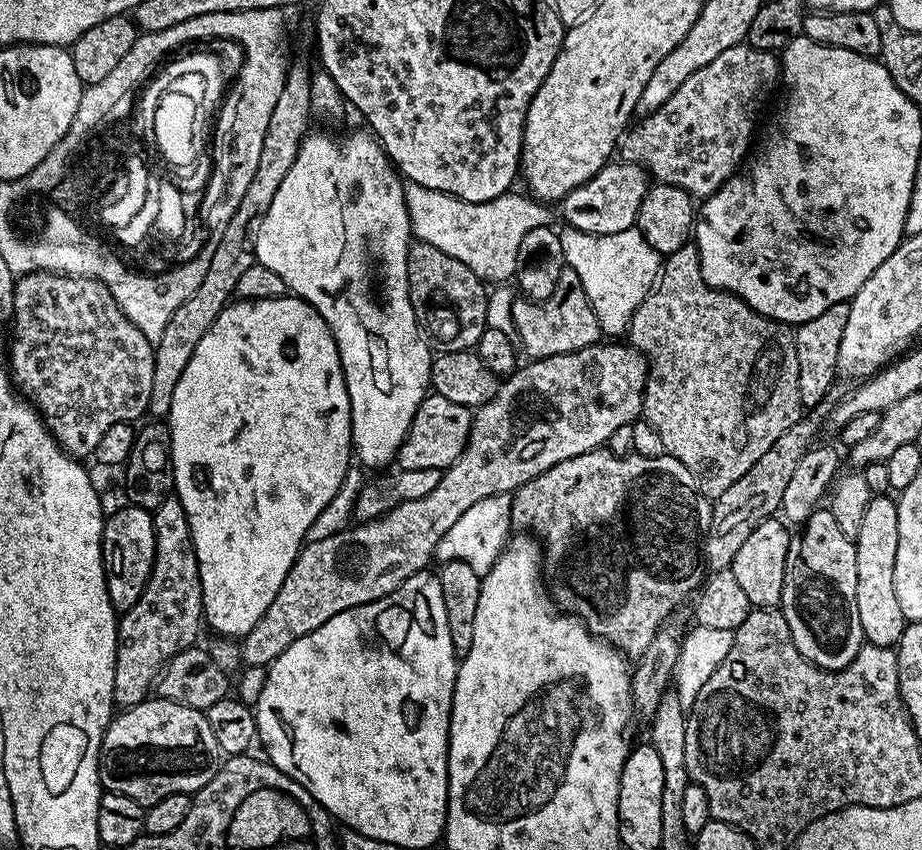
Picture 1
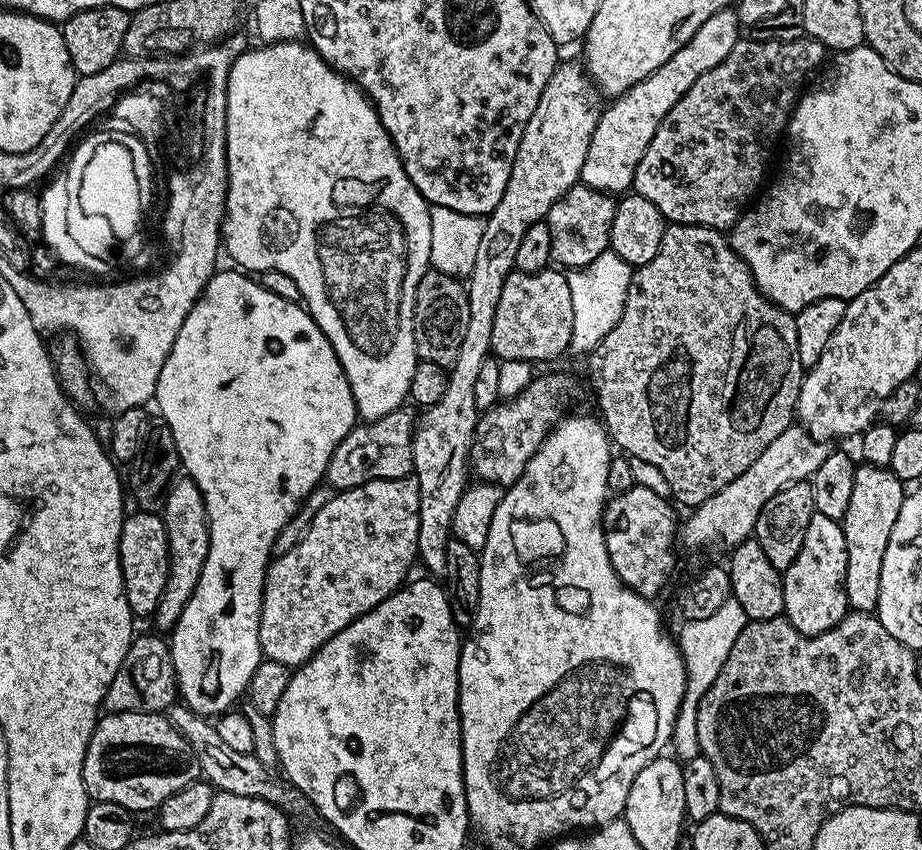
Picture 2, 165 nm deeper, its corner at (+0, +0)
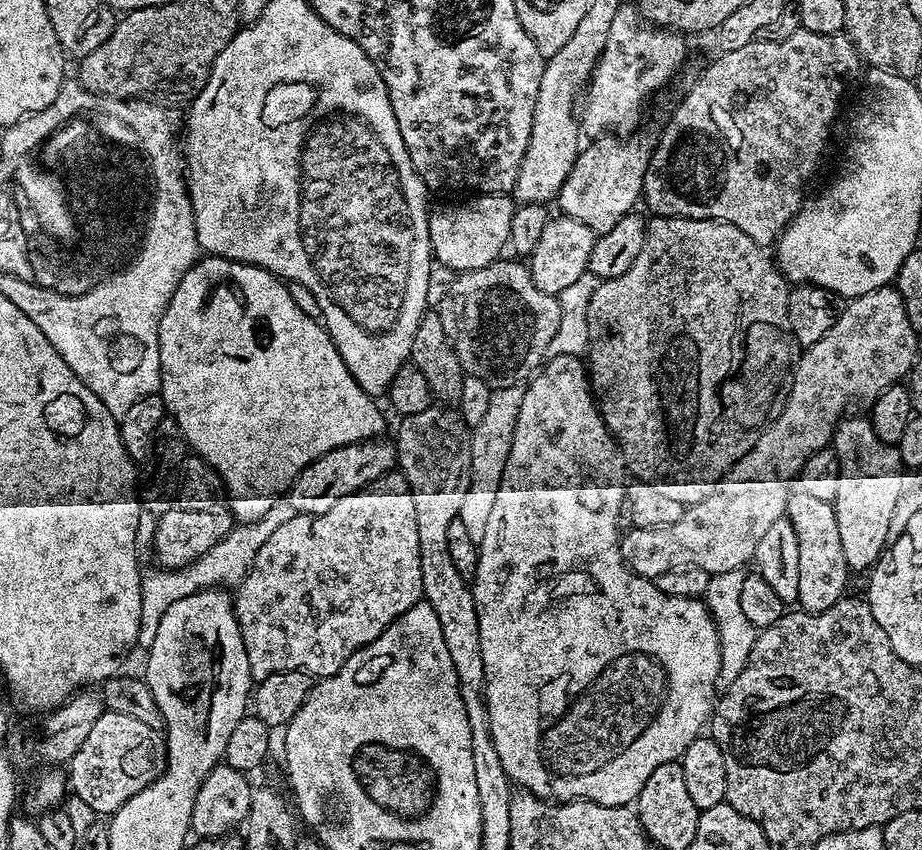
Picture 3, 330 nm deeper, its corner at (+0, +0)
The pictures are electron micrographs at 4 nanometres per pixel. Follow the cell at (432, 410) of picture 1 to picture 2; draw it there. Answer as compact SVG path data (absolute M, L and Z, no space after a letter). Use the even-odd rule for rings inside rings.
M407 407L395 408L390 414L371 422L357 423L342 438L328 463L327 483L337 490L362 486L371 480L393 480L413 475L412 435L416 432L417 413L407 412Z

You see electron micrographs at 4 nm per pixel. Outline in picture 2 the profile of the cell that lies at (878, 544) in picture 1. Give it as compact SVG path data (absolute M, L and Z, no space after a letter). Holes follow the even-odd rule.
M865 463L857 467L850 507L842 521L846 534L846 598L851 611L876 612L882 586L882 558L886 558L886 542L890 542L890 530L898 522L905 495L905 481L888 468Z

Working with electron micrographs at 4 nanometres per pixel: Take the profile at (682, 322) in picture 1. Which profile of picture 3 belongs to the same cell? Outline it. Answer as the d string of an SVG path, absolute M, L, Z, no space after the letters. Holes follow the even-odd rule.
M653 215L651 219L645 223L642 250L638 250L634 266L630 266L626 274L618 274L618 278L600 280L594 290L594 298L590 298L590 306L586 310L586 375L590 381L594 403L605 426L620 446L627 471L631 475L633 472L637 481L658 486L668 497L674 498L674 502L682 502L687 506L705 500L713 491L712 483L722 479L728 471L731 473L736 463L756 445L761 434L771 428L778 414L782 414L792 389L792 379L796 373L796 363L800 360L802 345L794 338L794 330L790 330L789 281L780 273L775 259L769 253L767 256L764 253L767 251L758 242L754 242L750 234L742 234L738 226L721 220L657 215Z

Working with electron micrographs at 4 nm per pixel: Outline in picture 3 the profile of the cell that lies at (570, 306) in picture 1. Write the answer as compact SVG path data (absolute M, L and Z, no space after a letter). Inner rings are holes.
M501 258L492 264L459 273L448 288L438 315L465 376L482 378L494 390L527 381L545 363L546 346L558 331L560 301L534 286L534 278L519 259Z

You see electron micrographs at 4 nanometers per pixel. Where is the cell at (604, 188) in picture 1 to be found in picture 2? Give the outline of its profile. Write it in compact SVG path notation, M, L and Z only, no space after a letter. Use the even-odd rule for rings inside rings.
M582 183L576 184L565 196L560 197L546 217L546 223L550 226L553 261L557 265L565 264L560 266L571 270L586 266L594 262L598 254L609 251L608 239L616 206L617 201L609 193L599 192Z

